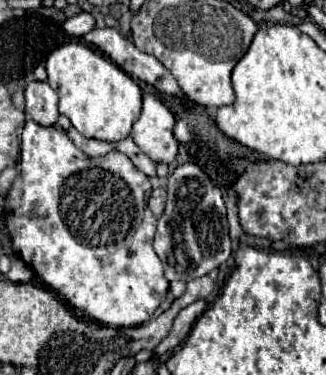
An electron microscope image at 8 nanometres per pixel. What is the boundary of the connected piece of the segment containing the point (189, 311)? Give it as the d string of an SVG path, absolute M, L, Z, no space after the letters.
M197 300L197 302L193 302L193 304L189 304L187 308L183 308L179 314L177 314L177 318L175 318L175 322L173 322L173 328L171 328L171 332L169 332L169 336L157 346L157 348L153 348L151 352L155 354L155 356L161 356L161 354L165 354L165 352L169 352L171 348L175 348L175 346L179 346L185 338L187 338L187 334L189 334L189 330L191 330L191 326L193 326L193 322L197 320L197 316L205 310L205 302L201 302L201 300Z

